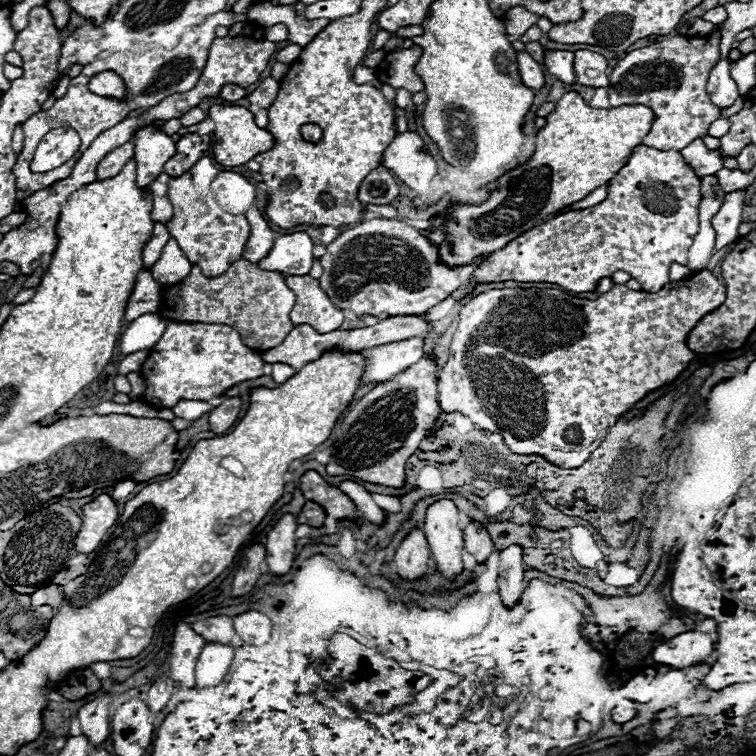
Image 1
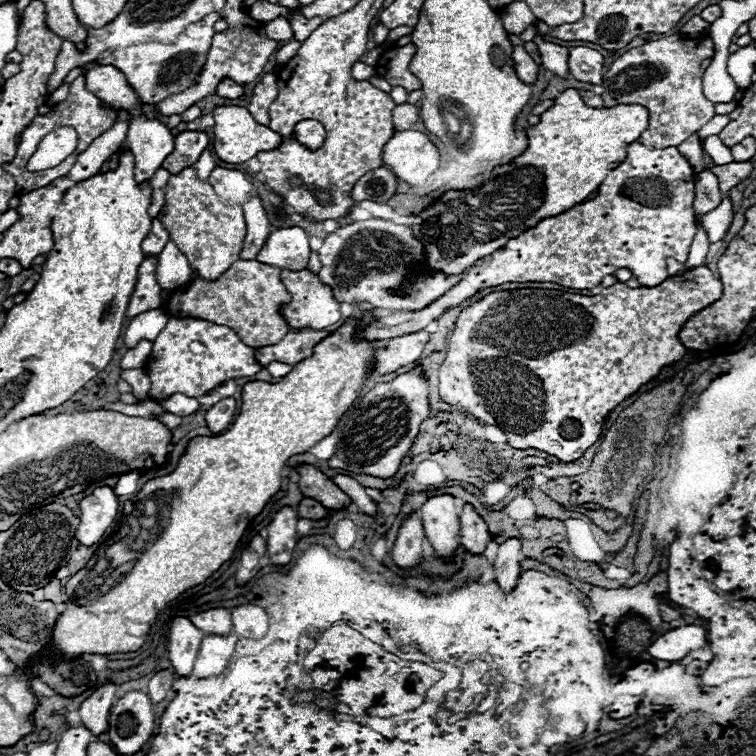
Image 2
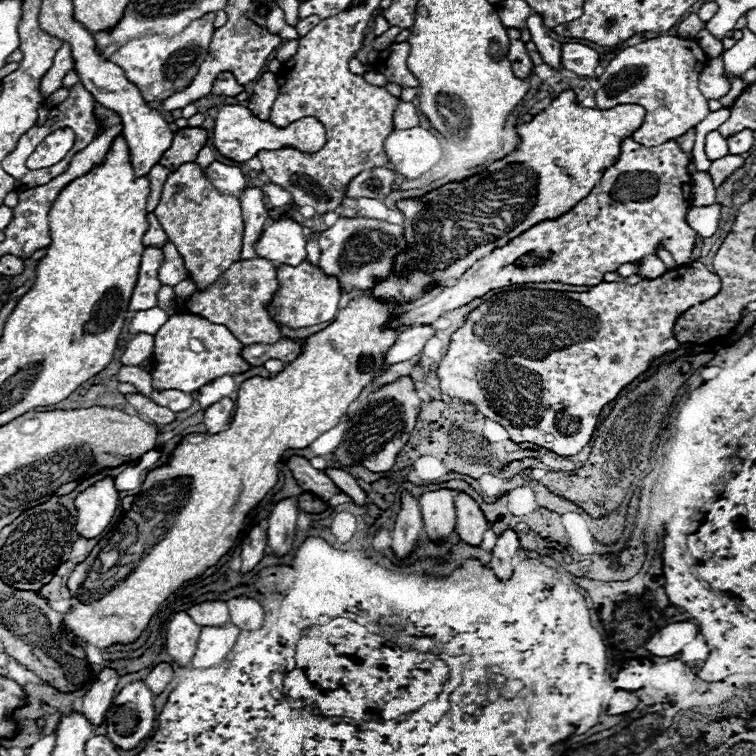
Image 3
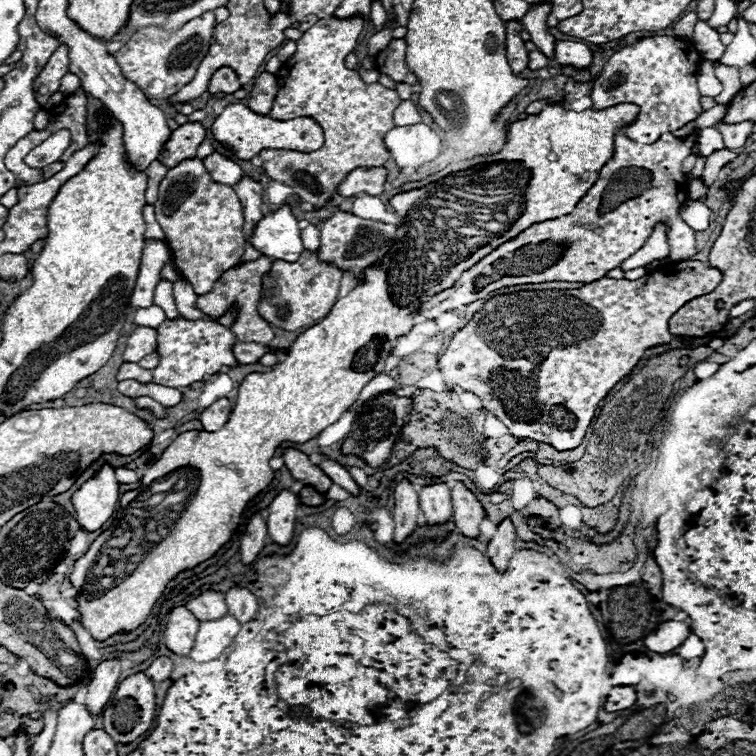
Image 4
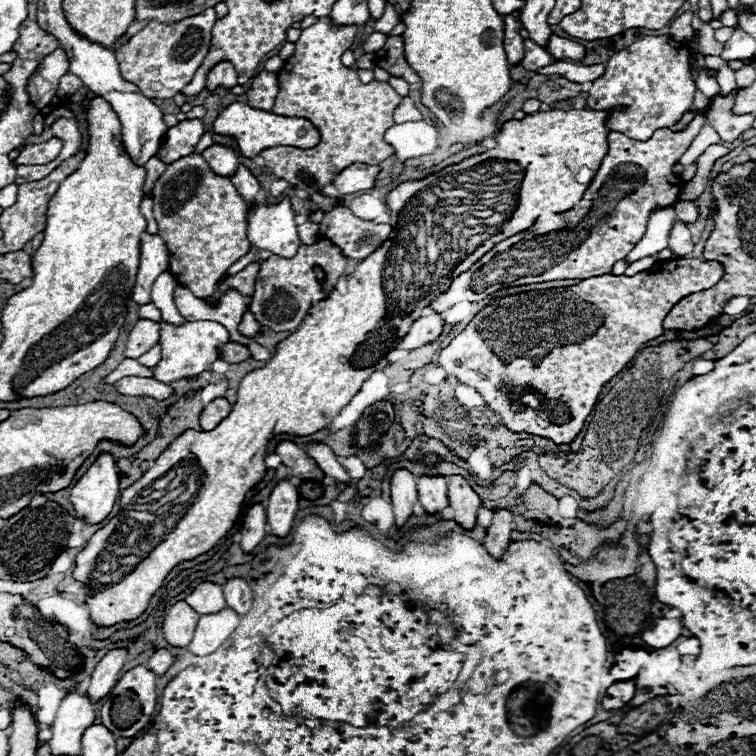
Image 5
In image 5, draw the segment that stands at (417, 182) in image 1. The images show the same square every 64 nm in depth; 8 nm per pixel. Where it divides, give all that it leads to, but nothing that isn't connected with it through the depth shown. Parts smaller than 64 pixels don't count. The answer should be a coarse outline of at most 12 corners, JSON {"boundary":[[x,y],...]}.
{"boundary":[[424,120],[394,124],[386,142],[396,158],[434,152],[436,128]]}

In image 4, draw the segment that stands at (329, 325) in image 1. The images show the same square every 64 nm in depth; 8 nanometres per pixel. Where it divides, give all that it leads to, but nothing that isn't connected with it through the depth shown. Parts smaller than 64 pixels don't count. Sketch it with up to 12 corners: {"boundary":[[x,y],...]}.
{"boundary":[[304,250],[274,260],[258,314],[298,330],[326,316],[342,270]]}

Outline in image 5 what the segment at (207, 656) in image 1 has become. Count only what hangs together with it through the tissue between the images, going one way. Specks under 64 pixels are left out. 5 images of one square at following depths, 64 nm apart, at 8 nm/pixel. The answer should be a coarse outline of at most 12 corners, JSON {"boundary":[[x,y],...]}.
{"boundary":[[232,608],[200,616],[190,652],[214,652],[238,626]]}

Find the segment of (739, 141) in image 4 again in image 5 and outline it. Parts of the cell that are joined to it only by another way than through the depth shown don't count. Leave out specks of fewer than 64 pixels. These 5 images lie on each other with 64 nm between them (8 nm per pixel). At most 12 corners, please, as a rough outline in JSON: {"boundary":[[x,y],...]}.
{"boundary":[[736,90],[710,100],[708,124],[724,142],[752,128],[752,114],[732,114]]}

